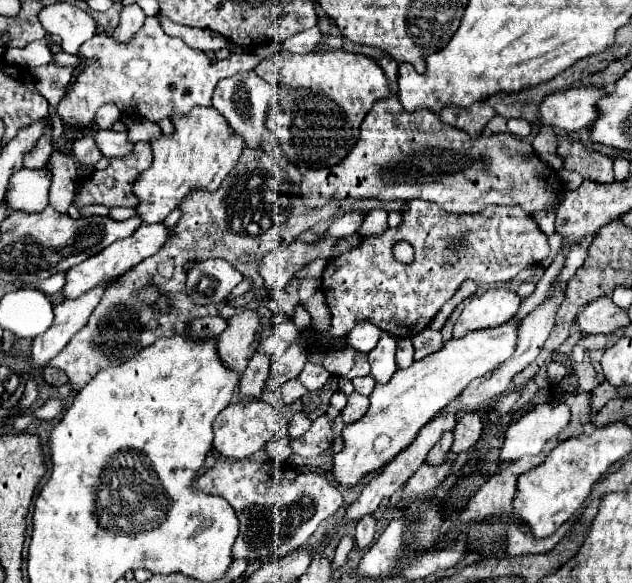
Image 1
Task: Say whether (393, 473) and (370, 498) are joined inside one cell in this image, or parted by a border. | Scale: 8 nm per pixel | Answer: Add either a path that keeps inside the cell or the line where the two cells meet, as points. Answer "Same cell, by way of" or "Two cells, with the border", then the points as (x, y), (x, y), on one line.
Same cell, by way of (379, 485)

